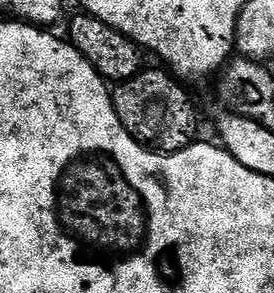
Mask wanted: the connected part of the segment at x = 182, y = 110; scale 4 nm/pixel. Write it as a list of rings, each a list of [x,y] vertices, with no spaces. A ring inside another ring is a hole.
[[[147,68],[133,79],[122,81],[114,89],[113,99],[121,122],[135,140],[161,154],[174,155],[196,141],[199,118],[182,83],[168,71],[161,70]]]

